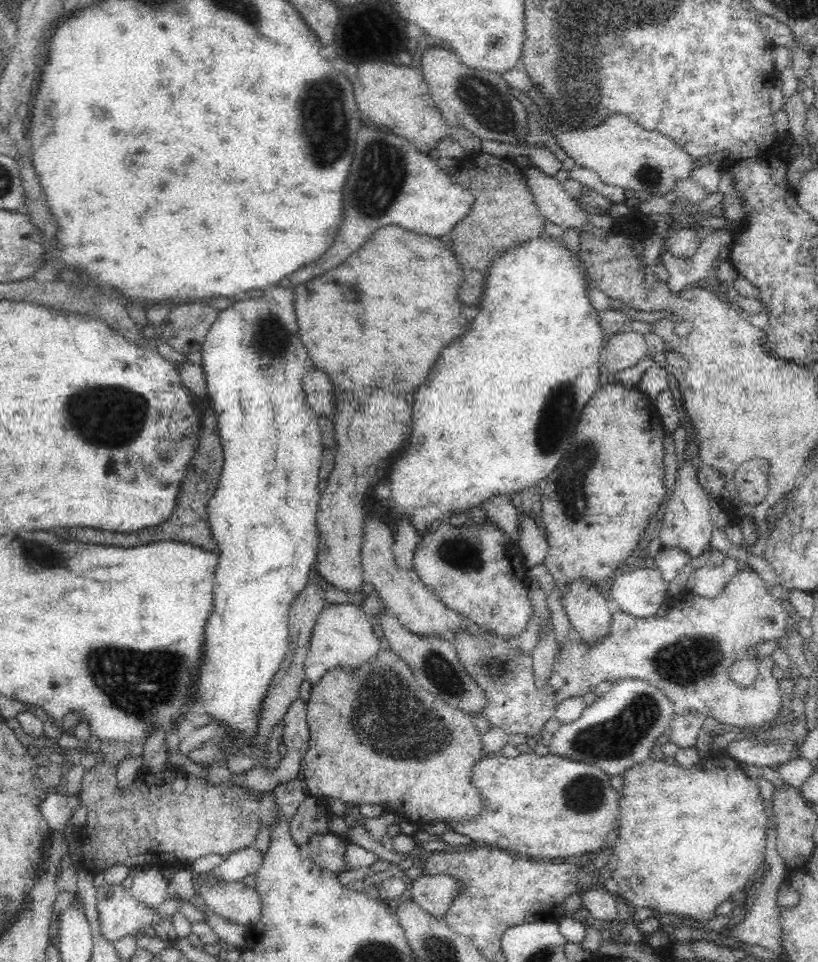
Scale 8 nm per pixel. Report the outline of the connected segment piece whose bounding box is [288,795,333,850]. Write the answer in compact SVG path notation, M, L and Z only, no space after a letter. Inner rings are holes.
M308 795L300 803L295 816L288 820L292 841L300 850L305 850L305 847L309 846L309 840L314 835L323 835L329 832L328 823L332 817L324 799ZM296 828L300 828L300 832L296 832Z

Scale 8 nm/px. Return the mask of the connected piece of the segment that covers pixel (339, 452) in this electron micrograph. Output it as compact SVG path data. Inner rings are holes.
M386 226L374 232L360 250L336 268L293 288L298 336L311 366L324 370L336 386L337 411L333 418L336 458L333 471L326 478L327 487L321 492L317 512L319 550L315 563L322 580L342 592L362 592L361 544L368 518L364 496L370 488L370 480L380 462L408 444L418 386L430 374L438 354L468 330L468 322L462 316L462 304L458 302L463 270L452 254L450 246L442 244L441 239L419 235L400 226Z

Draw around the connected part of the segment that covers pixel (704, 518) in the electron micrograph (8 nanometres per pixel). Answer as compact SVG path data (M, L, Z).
M684 460L684 463L678 466L674 491L665 506L666 514L664 514L664 524L660 528L659 537L662 548L681 548L692 559L702 554L704 546L710 542L712 532L715 529L710 518L710 501L707 499L706 494L704 494L700 483L698 483L698 470L699 468L692 465L689 460Z

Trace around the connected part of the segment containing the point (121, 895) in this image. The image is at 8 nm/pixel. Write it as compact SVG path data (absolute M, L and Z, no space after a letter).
M98 881L97 901L102 934L114 943L125 936L142 933L147 926L155 928L165 919L158 915L154 909L141 903L129 889L122 886L122 883L109 885Z

